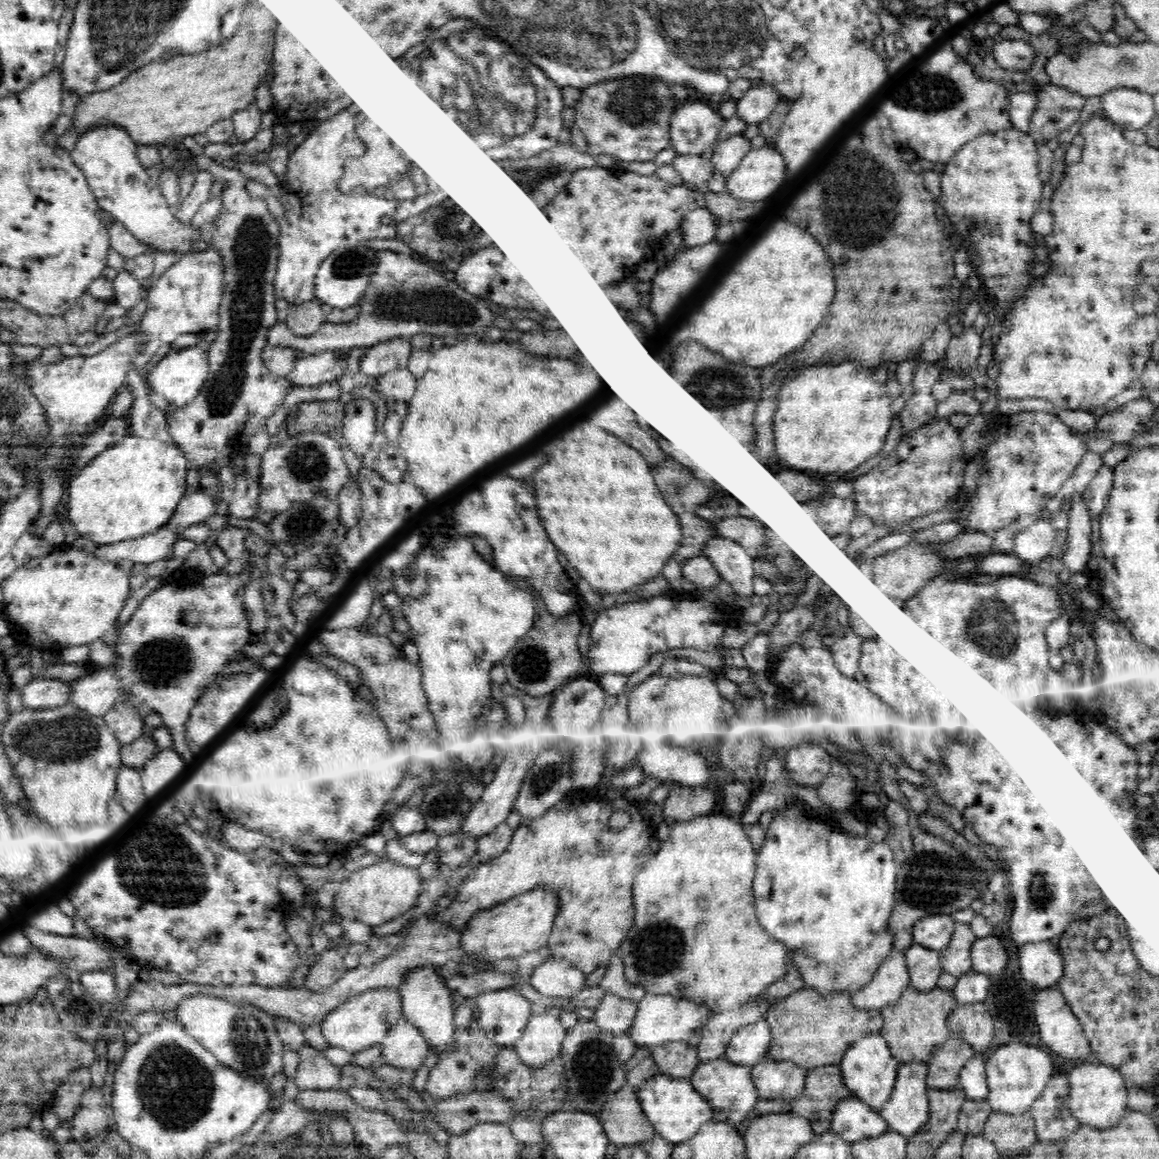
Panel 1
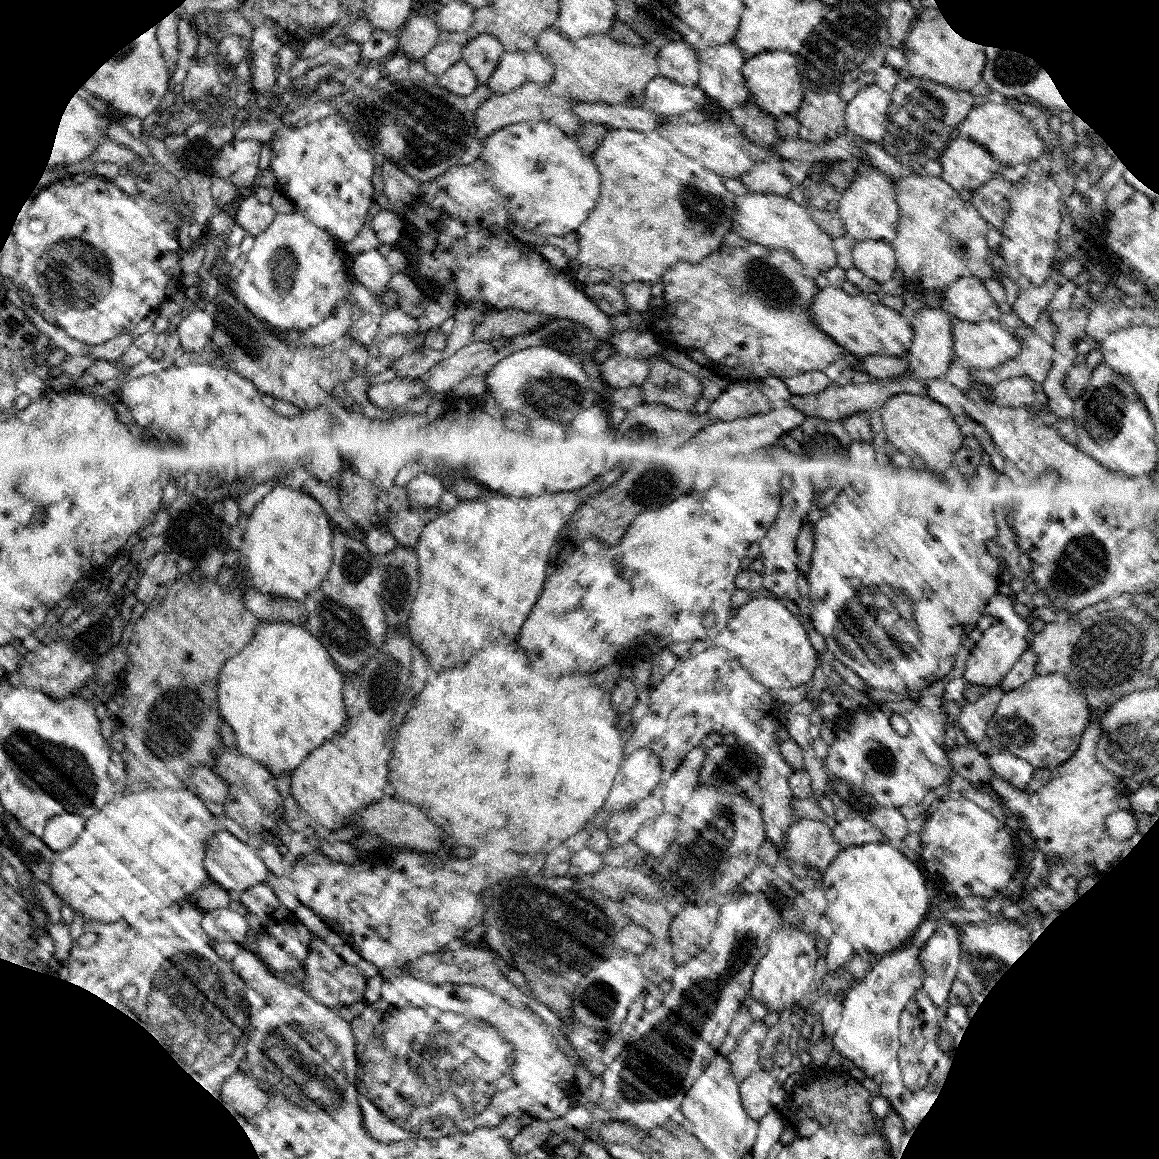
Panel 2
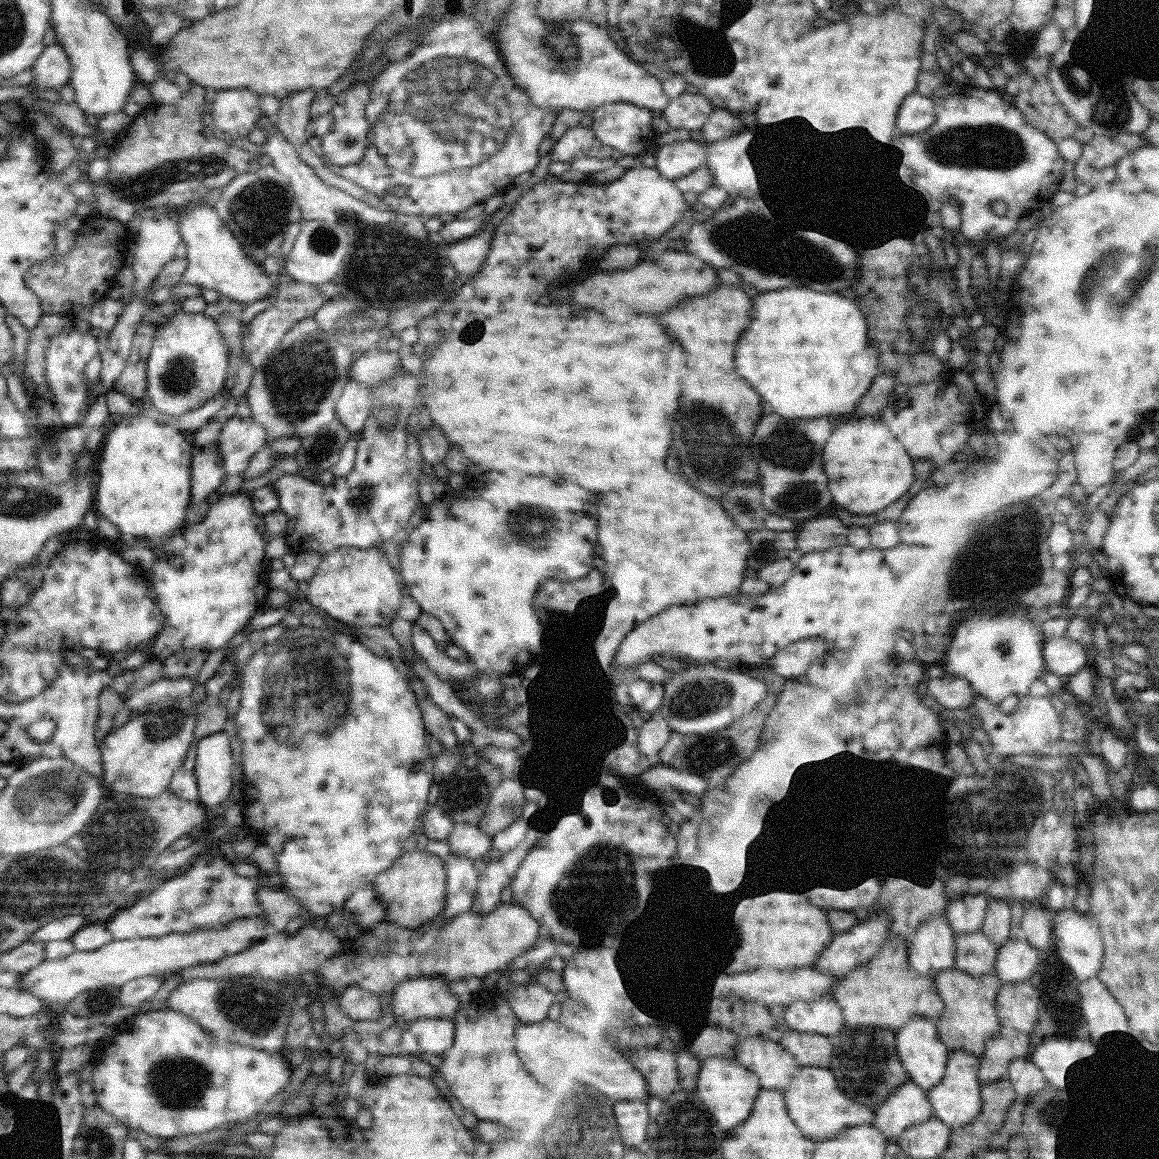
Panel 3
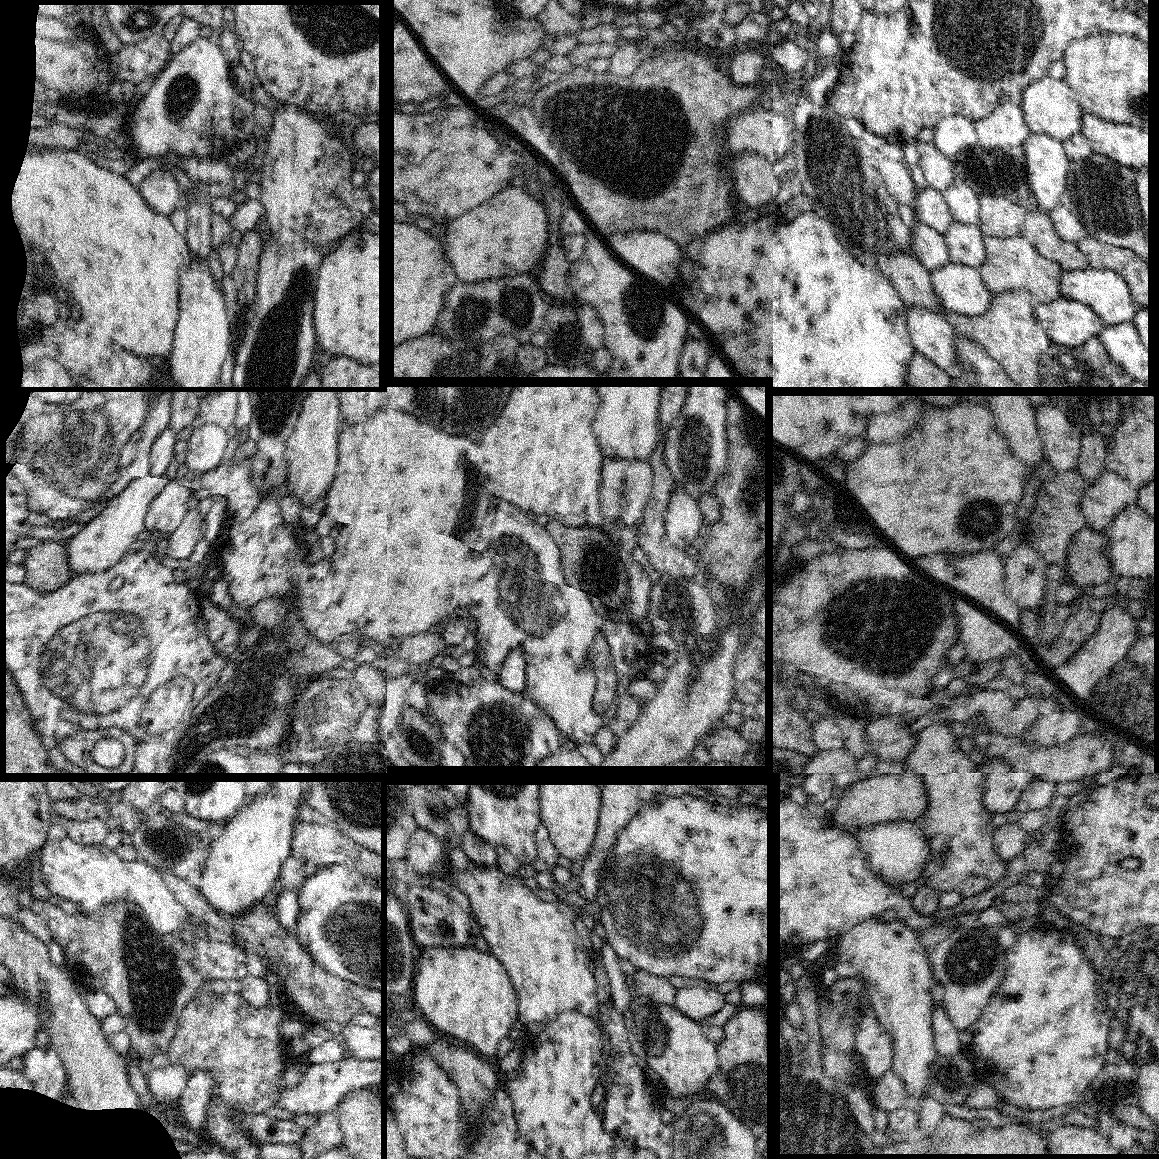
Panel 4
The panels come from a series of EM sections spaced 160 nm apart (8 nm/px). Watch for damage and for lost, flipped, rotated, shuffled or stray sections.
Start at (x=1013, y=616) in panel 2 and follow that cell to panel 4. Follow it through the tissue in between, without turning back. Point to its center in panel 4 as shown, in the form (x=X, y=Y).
(x=697, y=1002)

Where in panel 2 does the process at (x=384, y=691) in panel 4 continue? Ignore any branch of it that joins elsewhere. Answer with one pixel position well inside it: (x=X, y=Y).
(x=654, y=837)

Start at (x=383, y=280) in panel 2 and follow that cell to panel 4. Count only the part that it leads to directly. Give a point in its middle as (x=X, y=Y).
(x=756, y=180)

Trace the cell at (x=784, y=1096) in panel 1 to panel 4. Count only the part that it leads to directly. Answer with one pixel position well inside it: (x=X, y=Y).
(x=1092, y=461)

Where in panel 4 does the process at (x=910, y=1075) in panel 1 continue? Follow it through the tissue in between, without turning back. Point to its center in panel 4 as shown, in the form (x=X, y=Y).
(x=1106, y=292)

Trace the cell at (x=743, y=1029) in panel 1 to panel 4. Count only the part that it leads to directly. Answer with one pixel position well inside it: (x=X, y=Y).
(x=1061, y=439)

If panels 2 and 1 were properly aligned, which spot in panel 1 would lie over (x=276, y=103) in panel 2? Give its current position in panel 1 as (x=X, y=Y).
(x=1133, y=786)

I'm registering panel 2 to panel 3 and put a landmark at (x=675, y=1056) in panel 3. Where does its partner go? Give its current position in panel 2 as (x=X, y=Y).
(x=790, y=132)

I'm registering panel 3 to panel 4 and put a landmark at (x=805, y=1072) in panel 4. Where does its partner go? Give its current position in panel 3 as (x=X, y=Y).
(x=123, y=864)

